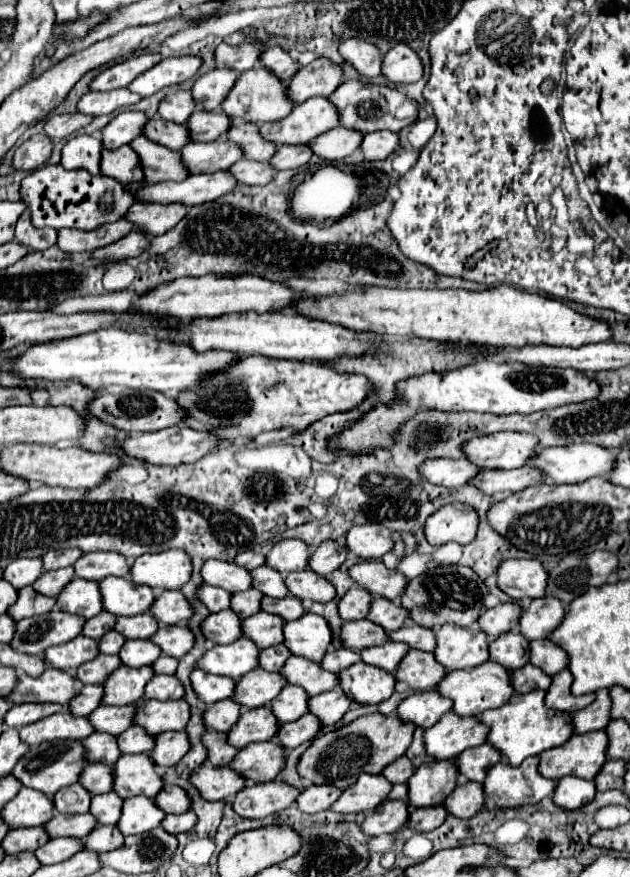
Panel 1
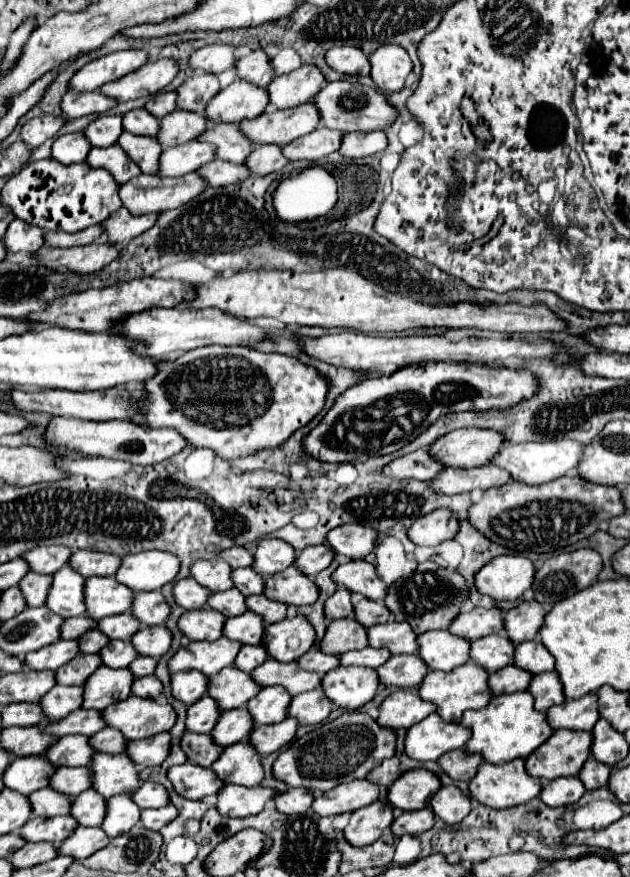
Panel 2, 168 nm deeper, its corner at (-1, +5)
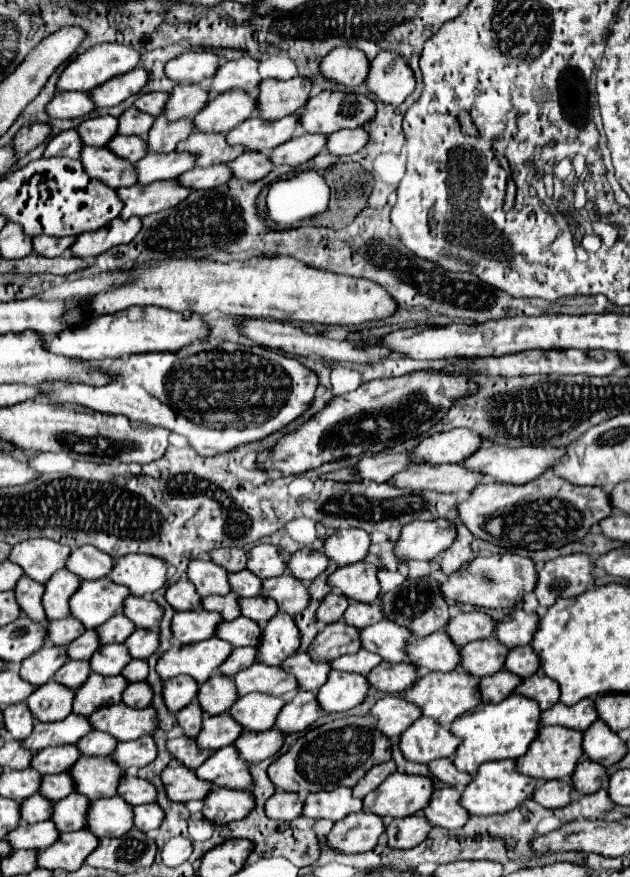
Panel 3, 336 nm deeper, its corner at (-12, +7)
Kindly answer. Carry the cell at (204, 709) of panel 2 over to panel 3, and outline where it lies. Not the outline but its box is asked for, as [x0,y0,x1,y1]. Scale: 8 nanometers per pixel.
[178,701,206,737]

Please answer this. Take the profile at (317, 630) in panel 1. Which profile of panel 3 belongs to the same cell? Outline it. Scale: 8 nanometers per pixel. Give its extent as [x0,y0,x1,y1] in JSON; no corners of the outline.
[260,613,300,665]

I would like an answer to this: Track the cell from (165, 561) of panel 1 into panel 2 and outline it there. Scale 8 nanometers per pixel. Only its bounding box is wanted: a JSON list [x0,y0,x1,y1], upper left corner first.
[115,551,179,591]

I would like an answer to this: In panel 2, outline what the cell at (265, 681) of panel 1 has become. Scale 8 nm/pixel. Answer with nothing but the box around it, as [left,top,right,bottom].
[209,667,261,709]

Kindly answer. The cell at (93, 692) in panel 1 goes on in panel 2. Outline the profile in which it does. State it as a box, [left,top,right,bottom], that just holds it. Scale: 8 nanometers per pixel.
[39,685,83,721]

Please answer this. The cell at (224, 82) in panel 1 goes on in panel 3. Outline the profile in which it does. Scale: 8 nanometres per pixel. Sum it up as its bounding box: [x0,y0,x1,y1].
[164,83,210,121]

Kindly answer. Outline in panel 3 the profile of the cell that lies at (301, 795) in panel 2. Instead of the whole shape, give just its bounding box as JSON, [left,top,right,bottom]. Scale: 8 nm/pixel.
[266,791,304,821]

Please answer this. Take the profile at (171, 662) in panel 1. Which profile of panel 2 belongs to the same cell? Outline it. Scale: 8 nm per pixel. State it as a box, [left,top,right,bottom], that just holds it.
[129,657,155,677]

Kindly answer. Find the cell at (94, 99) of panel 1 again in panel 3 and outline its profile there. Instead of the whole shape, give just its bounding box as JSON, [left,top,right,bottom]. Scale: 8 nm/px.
[46,93,96,119]

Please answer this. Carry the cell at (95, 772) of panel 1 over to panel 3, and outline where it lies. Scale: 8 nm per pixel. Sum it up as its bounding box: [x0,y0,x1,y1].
[38,771,76,801]

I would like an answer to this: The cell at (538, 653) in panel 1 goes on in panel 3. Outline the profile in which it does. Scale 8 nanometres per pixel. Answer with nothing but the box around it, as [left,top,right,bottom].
[504,645,540,677]

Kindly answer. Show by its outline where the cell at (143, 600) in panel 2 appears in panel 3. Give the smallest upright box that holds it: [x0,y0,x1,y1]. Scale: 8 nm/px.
[124,595,164,629]

